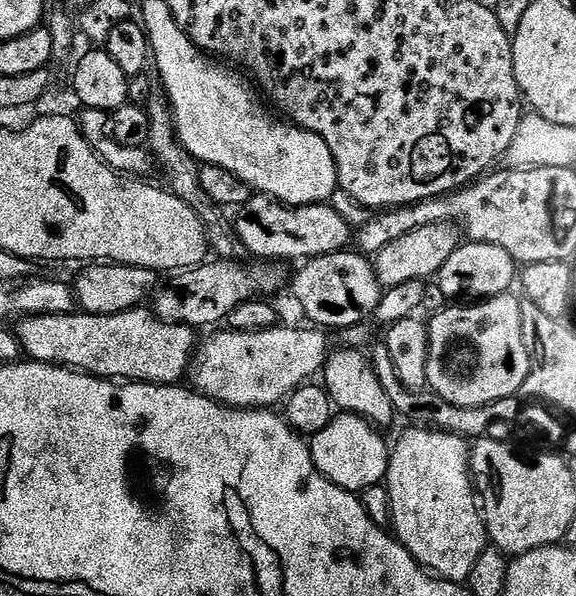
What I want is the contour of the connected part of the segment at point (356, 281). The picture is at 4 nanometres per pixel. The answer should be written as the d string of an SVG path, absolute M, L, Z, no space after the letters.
M344 249L335 251L331 255L322 255L316 259L308 259L300 267L303 268L296 275L294 272L293 278L290 280L289 291L290 294L297 297L297 301L305 309L308 320L316 328L355 327L362 319L370 320L374 316L377 305L383 296L384 288L379 286L379 282L375 276L375 268L368 256L356 253L351 249Z

